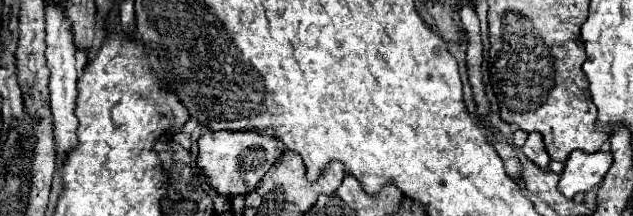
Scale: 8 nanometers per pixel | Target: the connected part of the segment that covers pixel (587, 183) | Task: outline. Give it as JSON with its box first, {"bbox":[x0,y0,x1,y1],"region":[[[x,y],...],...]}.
{"bbox":[559,152,613,198],"region":[[[573,152],[565,162],[565,170],[559,180],[559,192],[565,198],[573,198],[577,192],[587,192],[597,186],[609,166],[613,164],[611,152]]]}

